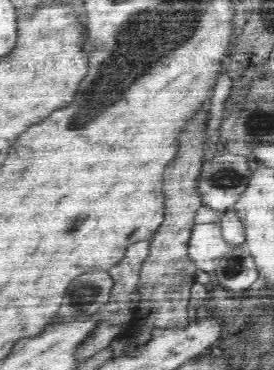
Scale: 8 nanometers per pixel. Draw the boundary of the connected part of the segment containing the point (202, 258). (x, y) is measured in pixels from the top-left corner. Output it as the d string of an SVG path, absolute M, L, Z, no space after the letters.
M219 223L195 224L192 227L187 247L190 267L196 265L201 271L214 271L231 249L231 244L223 239Z

